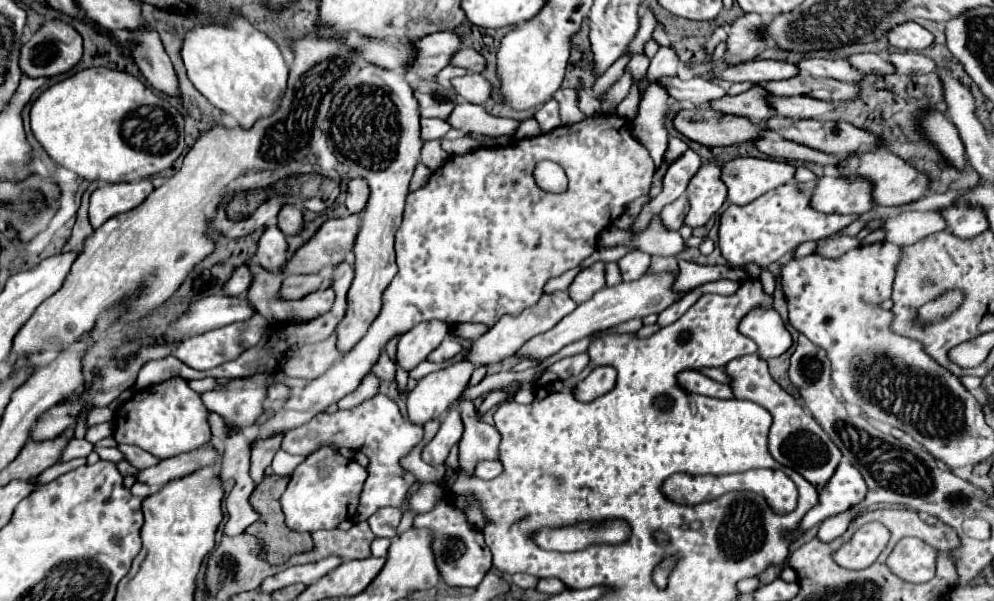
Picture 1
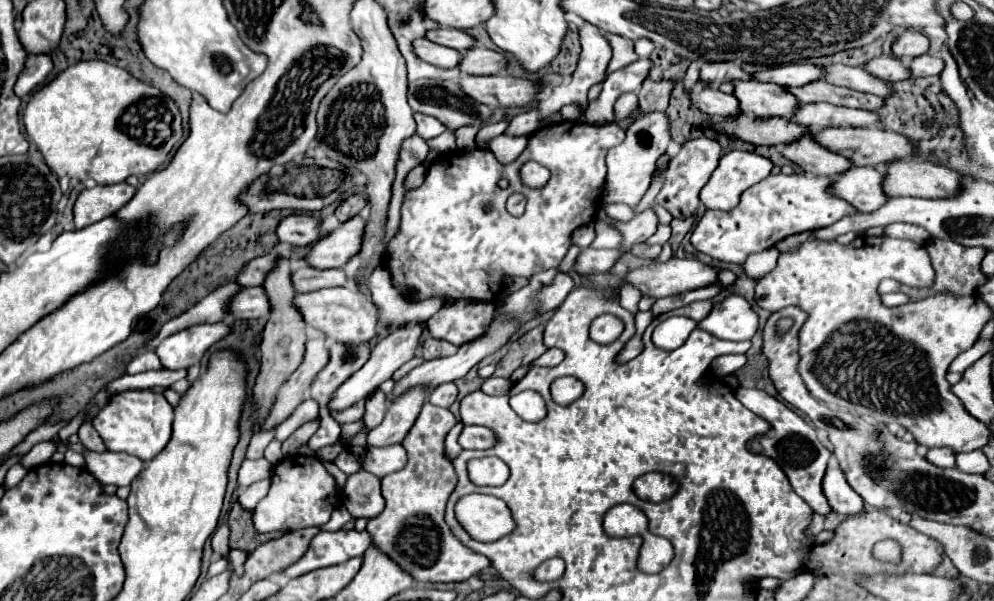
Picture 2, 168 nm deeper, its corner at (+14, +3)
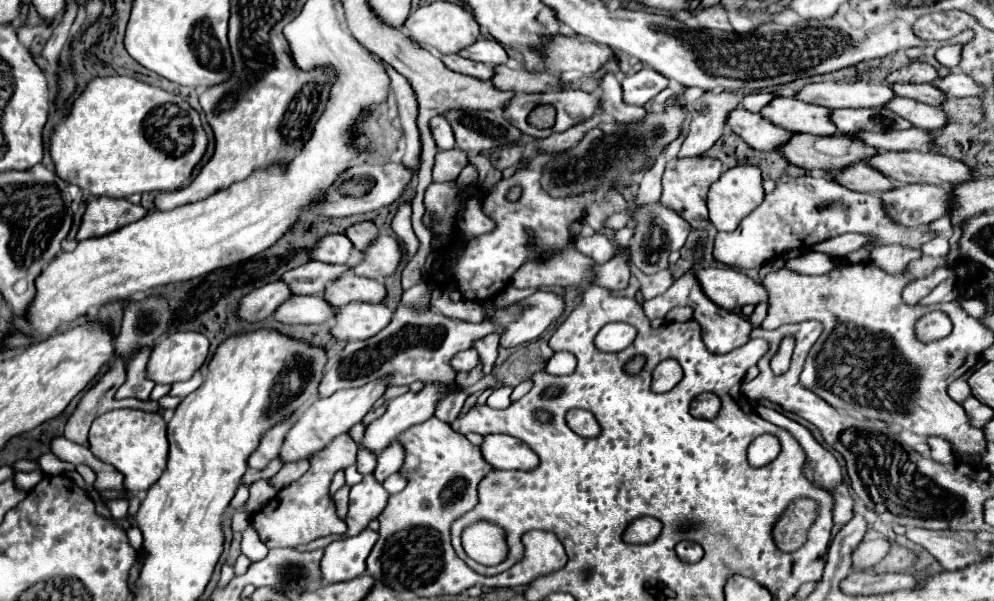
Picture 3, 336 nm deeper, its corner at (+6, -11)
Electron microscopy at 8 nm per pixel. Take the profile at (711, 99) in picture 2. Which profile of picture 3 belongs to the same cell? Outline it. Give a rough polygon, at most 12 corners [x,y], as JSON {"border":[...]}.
{"border":[[734,110],[728,124],[754,150],[778,152],[794,136],[768,118]]}

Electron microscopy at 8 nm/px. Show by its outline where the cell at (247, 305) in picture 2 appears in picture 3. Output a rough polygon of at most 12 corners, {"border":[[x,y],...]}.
{"border":[[292,296],[276,310],[284,324],[320,324],[338,308],[322,296]]}

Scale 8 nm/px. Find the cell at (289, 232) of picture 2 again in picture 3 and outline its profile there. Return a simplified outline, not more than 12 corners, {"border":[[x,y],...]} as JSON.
{"border":[[334,234],[320,240],[312,258],[346,264],[354,244]]}

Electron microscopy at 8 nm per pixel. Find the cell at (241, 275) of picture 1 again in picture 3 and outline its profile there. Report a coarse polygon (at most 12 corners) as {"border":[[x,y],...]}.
{"border":[[312,260],[282,276],[294,294],[322,294],[350,266]]}

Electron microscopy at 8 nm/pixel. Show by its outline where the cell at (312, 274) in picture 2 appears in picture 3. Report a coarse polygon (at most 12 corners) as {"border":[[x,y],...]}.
{"border":[[346,272],[324,298],[342,308],[350,302],[380,304],[386,286]]}

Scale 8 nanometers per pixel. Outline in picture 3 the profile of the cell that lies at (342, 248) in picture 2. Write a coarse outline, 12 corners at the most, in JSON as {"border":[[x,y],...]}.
{"border":[[380,234],[364,252],[358,276],[384,280],[402,264],[402,244]]}

